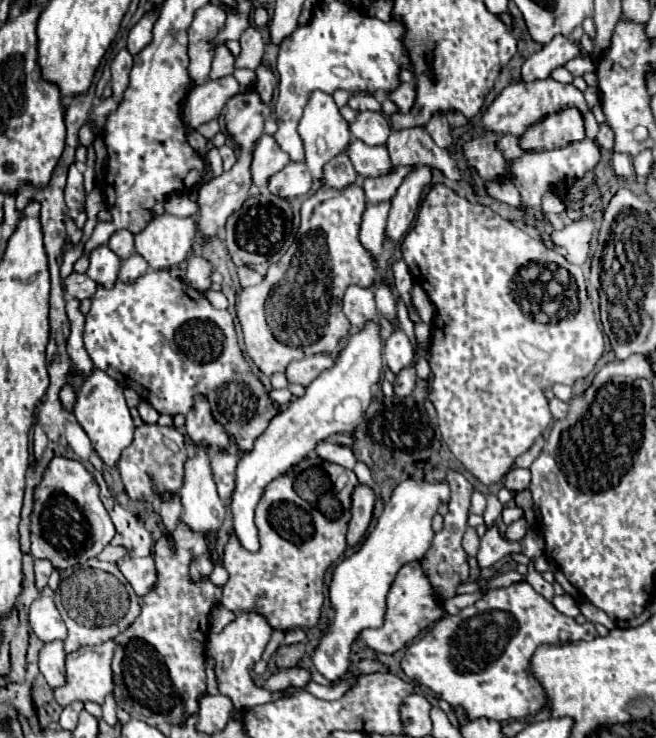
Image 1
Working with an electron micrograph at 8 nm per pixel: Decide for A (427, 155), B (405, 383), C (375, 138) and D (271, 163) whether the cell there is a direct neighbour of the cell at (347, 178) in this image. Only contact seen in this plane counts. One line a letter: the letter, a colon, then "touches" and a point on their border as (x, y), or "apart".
A: apart
B: apart
C: apart
D: apart

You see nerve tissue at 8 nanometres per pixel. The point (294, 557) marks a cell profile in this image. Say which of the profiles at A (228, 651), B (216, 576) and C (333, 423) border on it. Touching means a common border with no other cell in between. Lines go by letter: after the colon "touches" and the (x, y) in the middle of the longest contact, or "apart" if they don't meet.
A: touches (260, 615)
B: touches (228, 574)
C: touches (256, 508)

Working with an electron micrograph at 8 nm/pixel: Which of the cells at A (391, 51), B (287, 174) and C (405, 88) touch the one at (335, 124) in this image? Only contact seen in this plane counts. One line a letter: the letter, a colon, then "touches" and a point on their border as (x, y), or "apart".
A: touches (301, 117)
B: touches (308, 170)
C: apart

